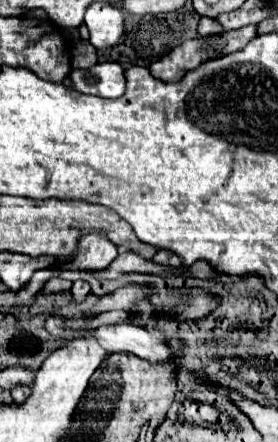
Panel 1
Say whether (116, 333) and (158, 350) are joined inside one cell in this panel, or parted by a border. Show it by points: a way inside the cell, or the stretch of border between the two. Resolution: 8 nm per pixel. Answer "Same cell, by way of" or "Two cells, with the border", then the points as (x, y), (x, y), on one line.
Same cell, by way of (137, 337)

